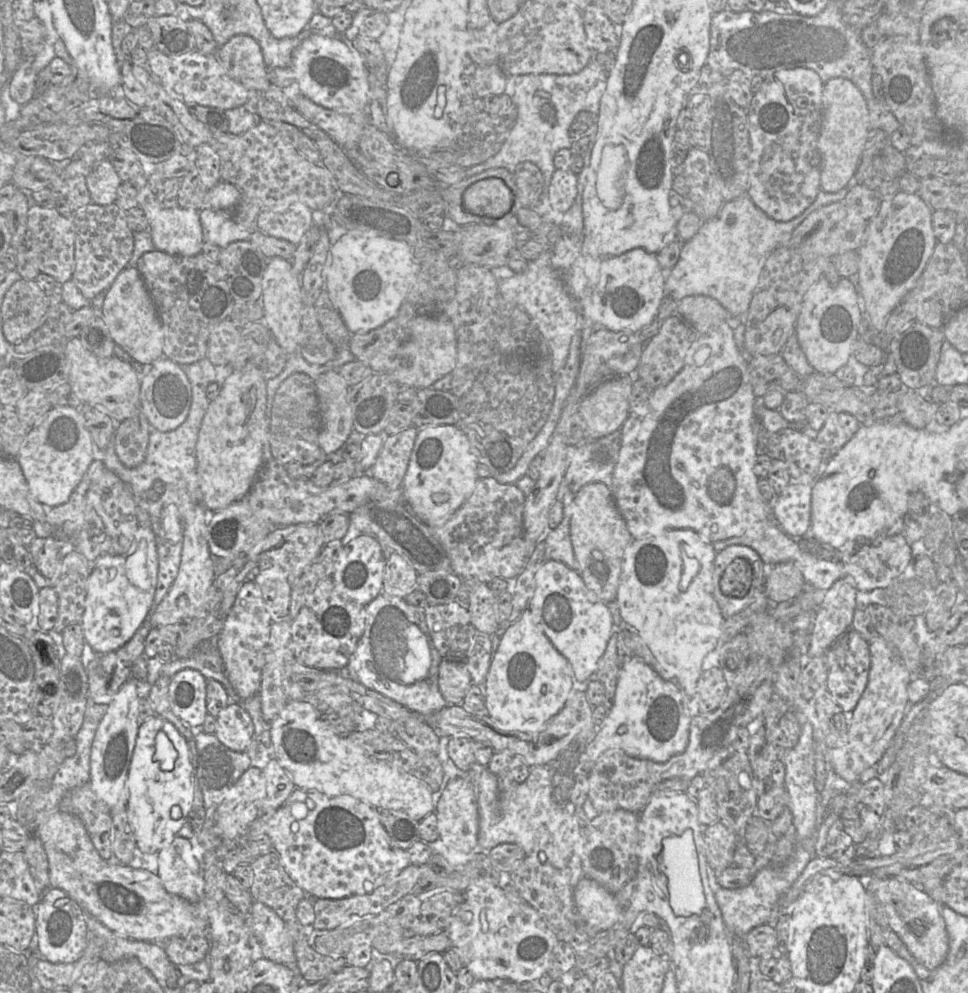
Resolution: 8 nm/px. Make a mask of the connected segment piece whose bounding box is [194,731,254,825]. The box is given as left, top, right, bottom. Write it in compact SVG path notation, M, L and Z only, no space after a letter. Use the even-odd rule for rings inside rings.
M202 731L196 734L194 739L197 748L195 757L196 780L203 794L207 818L211 818L214 825L214 812L216 808L240 776L253 765L254 759L245 751L236 752L229 749L214 734Z

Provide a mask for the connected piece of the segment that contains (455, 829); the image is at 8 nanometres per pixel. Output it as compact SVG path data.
M467 777L450 779L434 813L437 815L439 838L448 848L470 853L478 845L477 797Z

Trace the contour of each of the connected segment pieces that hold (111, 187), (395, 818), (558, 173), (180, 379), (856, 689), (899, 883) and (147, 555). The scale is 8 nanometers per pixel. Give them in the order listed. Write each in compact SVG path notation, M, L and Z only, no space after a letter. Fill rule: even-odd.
M108 159L100 161L86 176L91 203L98 205L115 203L121 182L112 163Z
M380 810L381 822L396 846L408 850L420 840L420 822L402 810Z
M556 169L548 189L548 198L554 211L565 213L577 195L577 176L570 169Z
M163 357L153 363L150 372L141 380L140 405L149 424L161 432L169 432L178 428L187 418L192 401L191 384L182 367L172 360Z
M850 627L826 650L825 658L829 692L844 712L853 711L868 684L871 667L869 642Z
M894 877L881 879L878 902L883 908L889 928L899 936L919 963L932 970L944 962L949 951L949 936L938 902L921 887Z
M138 527L128 552L101 555L92 564L81 620L88 650L95 654L113 652L133 637L152 607L157 574L156 539L151 527Z

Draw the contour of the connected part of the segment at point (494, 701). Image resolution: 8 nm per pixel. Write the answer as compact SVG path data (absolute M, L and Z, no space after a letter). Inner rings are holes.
M528 608L505 631L484 681L485 706L496 725L507 731L538 732L564 707L573 687L567 659L538 628Z

